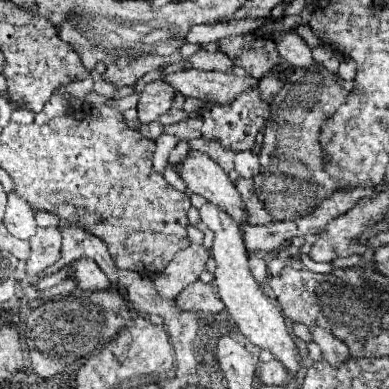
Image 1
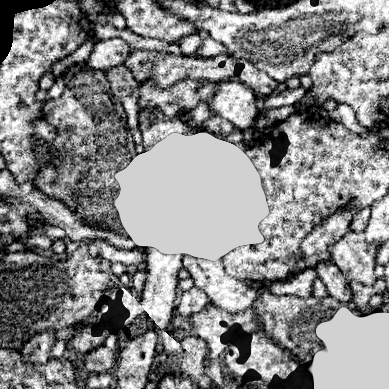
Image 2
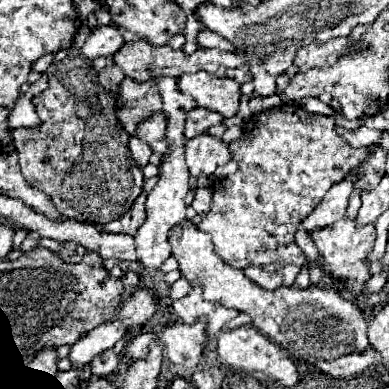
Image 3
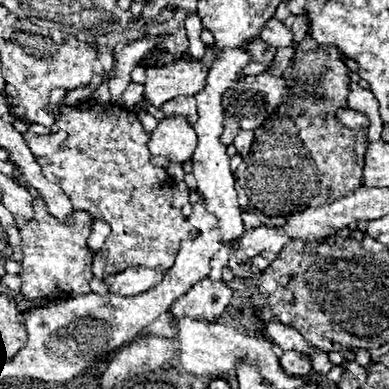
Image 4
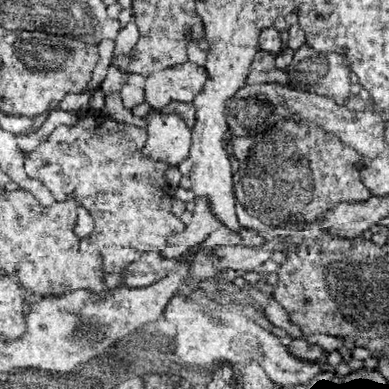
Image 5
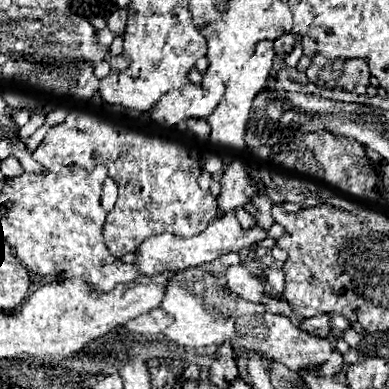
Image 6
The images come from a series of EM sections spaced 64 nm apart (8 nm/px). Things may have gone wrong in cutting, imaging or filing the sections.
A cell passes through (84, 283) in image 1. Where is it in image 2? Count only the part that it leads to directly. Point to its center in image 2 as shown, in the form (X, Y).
(300, 285)

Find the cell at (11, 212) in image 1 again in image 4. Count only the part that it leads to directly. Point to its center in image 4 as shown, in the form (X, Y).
(19, 201)

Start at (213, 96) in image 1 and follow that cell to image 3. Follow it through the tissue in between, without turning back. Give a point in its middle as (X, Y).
(136, 101)

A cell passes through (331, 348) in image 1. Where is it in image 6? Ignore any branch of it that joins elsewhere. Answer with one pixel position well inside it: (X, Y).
(365, 379)

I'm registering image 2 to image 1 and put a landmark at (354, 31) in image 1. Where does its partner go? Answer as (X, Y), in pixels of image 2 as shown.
(44, 39)

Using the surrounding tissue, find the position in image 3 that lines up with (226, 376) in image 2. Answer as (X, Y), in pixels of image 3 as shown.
(216, 368)

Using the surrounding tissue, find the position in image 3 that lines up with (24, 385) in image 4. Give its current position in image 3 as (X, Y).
(371, 378)

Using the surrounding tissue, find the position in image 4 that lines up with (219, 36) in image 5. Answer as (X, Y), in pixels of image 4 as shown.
(222, 27)

